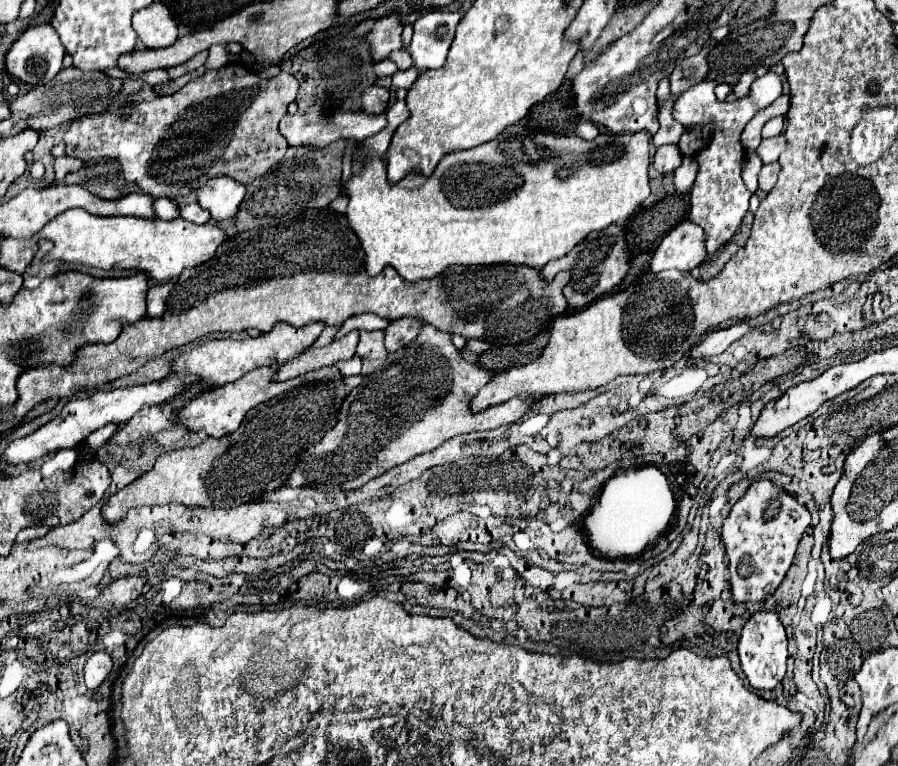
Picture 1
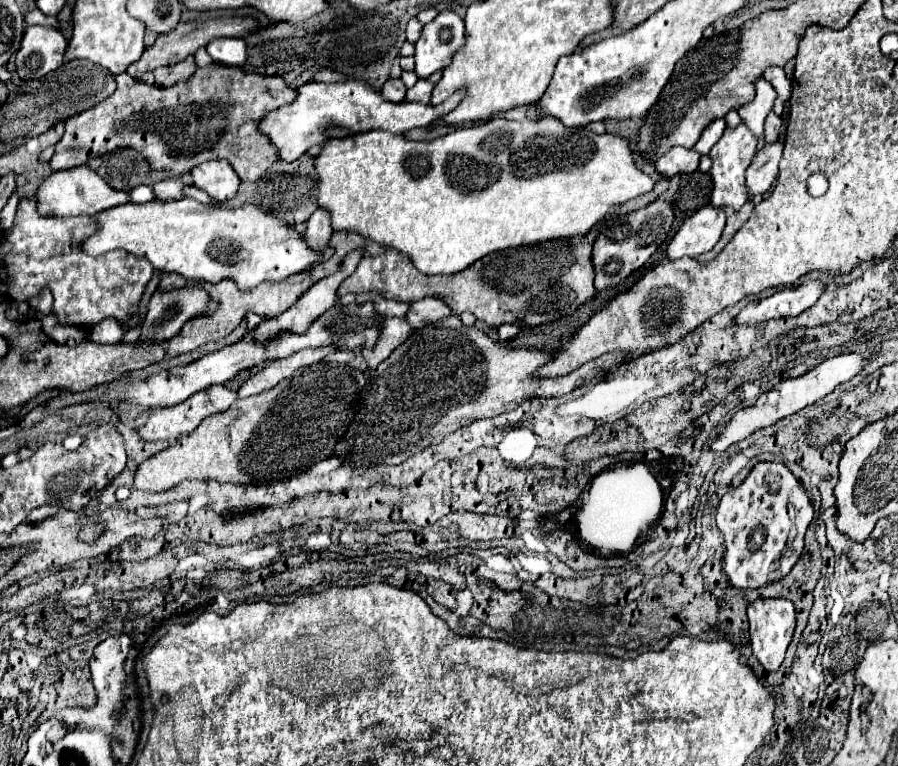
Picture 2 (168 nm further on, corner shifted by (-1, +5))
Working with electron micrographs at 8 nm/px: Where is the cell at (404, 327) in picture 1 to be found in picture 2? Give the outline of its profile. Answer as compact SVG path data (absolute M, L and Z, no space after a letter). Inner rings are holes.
M425 297L421 301L415 301L411 303L407 315L405 315L405 321L411 329L421 329L429 323L435 323L443 317L447 317L451 311L445 307L443 301L439 299L433 299L433 297Z

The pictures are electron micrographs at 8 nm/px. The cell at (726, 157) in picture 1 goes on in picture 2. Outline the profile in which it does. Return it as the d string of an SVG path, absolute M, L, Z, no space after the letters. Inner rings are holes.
M743 123L733 127L733 129L731 127L725 129L719 143L709 151L709 157L713 161L713 165L709 169L709 175L711 175L711 181L713 181L713 189L711 189L711 195L709 195L711 207L739 211L743 207L743 203L753 199L753 195L747 191L747 185L745 185L745 171L747 171L747 167L749 167L749 163L755 155L755 147L757 147L757 141Z

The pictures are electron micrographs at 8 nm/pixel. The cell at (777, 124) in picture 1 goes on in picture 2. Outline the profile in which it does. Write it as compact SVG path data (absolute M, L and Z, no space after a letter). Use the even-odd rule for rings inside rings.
M776 66L768 67L763 73L763 78L771 83L775 91L777 91L777 99L773 111L775 111L775 115L781 117L781 113L784 110L784 103L788 101L792 93L792 83L786 77L783 68Z

